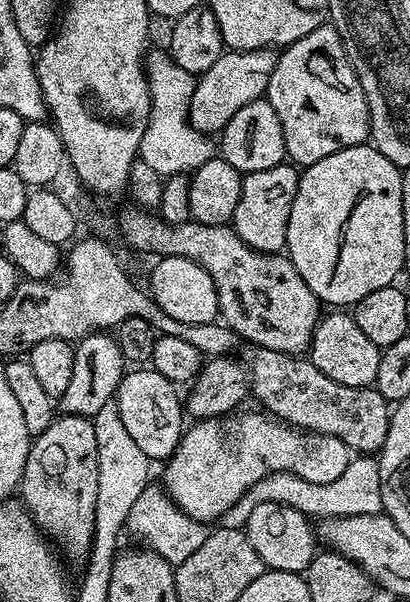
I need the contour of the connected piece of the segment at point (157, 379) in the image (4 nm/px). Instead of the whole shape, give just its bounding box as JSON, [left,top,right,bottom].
[114,367,185,463]

